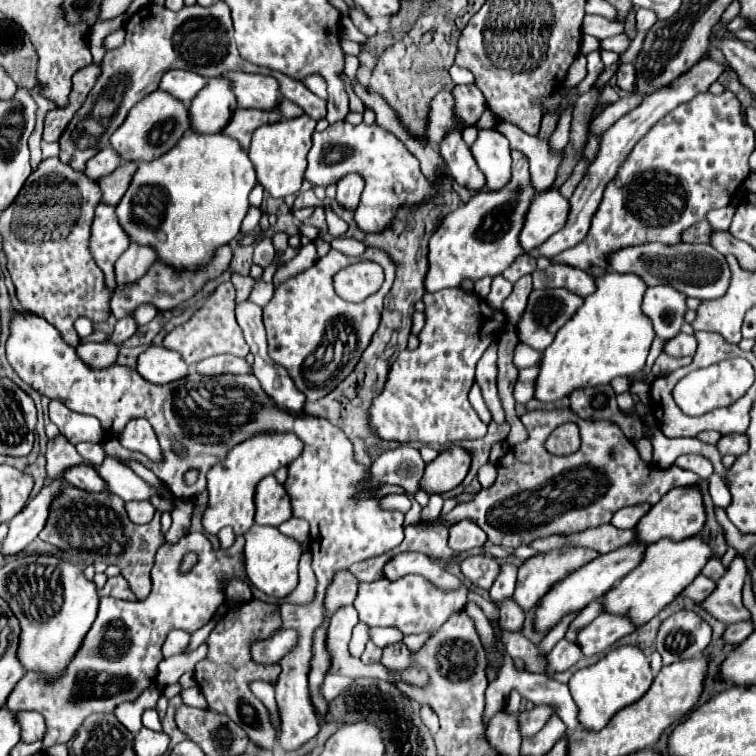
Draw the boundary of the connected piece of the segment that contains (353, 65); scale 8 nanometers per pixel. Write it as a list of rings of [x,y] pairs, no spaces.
[[[345,55],[347,63],[345,63],[345,75],[351,79],[351,89],[355,89],[357,85],[357,69],[359,69],[359,59],[357,57],[351,57],[351,55]]]

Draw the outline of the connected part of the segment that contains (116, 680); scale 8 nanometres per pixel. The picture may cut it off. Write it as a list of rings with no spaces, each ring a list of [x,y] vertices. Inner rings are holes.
[[[187,533],[177,545],[167,545],[165,543],[157,551],[151,577],[153,577],[153,589],[151,589],[149,597],[143,599],[143,601],[129,603],[129,601],[121,601],[121,599],[113,599],[113,597],[101,597],[99,599],[99,615],[97,615],[91,631],[87,633],[85,645],[81,645],[81,649],[77,653],[77,659],[73,659],[73,665],[69,665],[67,673],[65,673],[65,677],[61,677],[61,681],[55,681],[53,685],[49,685],[45,681],[37,681],[37,673],[27,673],[15,685],[15,689],[11,691],[11,695],[7,699],[9,711],[27,709],[27,711],[37,711],[45,717],[45,725],[47,725],[47,731],[45,731],[45,737],[43,737],[45,749],[55,745],[55,743],[67,743],[91,713],[111,713],[119,703],[137,699],[139,693],[143,689],[147,689],[157,677],[157,665],[161,661],[161,647],[163,647],[169,631],[187,629],[189,633],[195,633],[205,623],[209,623],[215,609],[225,601],[225,591],[223,589],[225,589],[227,581],[239,579],[239,581],[243,581],[251,587],[255,599],[277,603],[277,605],[283,605],[283,603],[307,605],[315,599],[315,587],[317,587],[317,579],[315,579],[315,573],[311,569],[311,553],[305,551],[303,553],[303,563],[299,567],[299,583],[293,589],[293,593],[289,593],[283,599],[269,597],[269,595],[261,593],[253,583],[249,583],[249,577],[247,577],[247,571],[245,571],[245,561],[243,561],[243,537],[237,537],[235,543],[229,549],[217,549],[215,551],[211,547],[209,539],[203,533]],[[187,553],[197,555],[197,565],[189,573],[181,573],[181,561]]]

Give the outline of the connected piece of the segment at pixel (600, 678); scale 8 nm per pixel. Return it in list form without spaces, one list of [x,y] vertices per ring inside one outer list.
[[[621,645],[617,649],[611,649],[603,659],[599,659],[595,665],[579,669],[569,679],[571,695],[579,707],[579,721],[587,729],[603,729],[607,721],[625,705],[635,703],[645,695],[645,691],[653,683],[653,671],[649,667],[649,659],[643,655],[643,651],[635,645]]]

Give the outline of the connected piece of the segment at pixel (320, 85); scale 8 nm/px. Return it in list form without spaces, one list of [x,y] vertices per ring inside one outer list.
[[[307,77],[303,81],[315,95],[319,95],[321,99],[327,99],[327,89],[325,89],[325,81],[321,81],[321,77]]]

